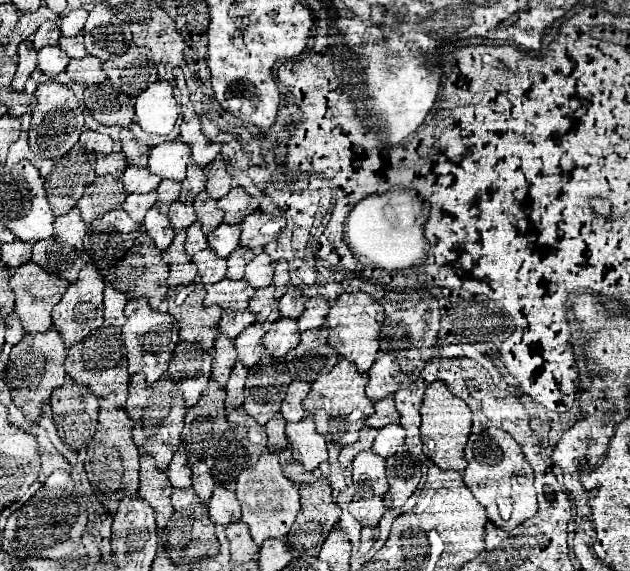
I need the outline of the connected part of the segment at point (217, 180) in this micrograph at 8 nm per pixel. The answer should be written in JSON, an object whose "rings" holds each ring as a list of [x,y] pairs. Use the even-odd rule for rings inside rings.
{"rings":[[[217,156],[211,164],[207,164],[205,168],[205,176],[207,176],[207,194],[213,200],[223,198],[229,190],[231,190],[231,176],[225,170],[225,162],[221,156]]]}

